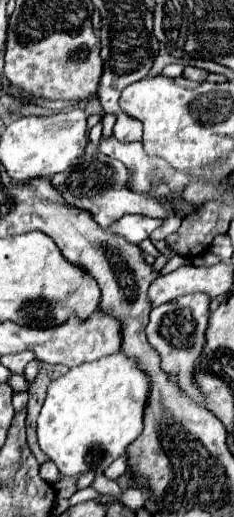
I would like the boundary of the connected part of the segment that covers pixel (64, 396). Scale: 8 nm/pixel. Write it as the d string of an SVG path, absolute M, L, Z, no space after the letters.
M116 352L102 356L94 362L78 364L68 370L68 374L52 380L48 386L48 396L44 400L42 412L38 416L38 444L46 456L56 462L64 476L74 476L78 472L104 472L118 456L122 456L130 442L134 442L142 432L144 408L150 396L150 376L138 366L134 356Z

